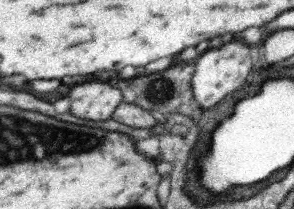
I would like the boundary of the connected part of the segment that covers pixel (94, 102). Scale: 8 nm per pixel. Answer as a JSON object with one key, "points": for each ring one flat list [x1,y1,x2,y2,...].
{"points":[[88,82,74,86,68,92,68,112,76,118,94,120,94,124,110,119,114,109,122,103,121,92,115,86,102,82]]}

